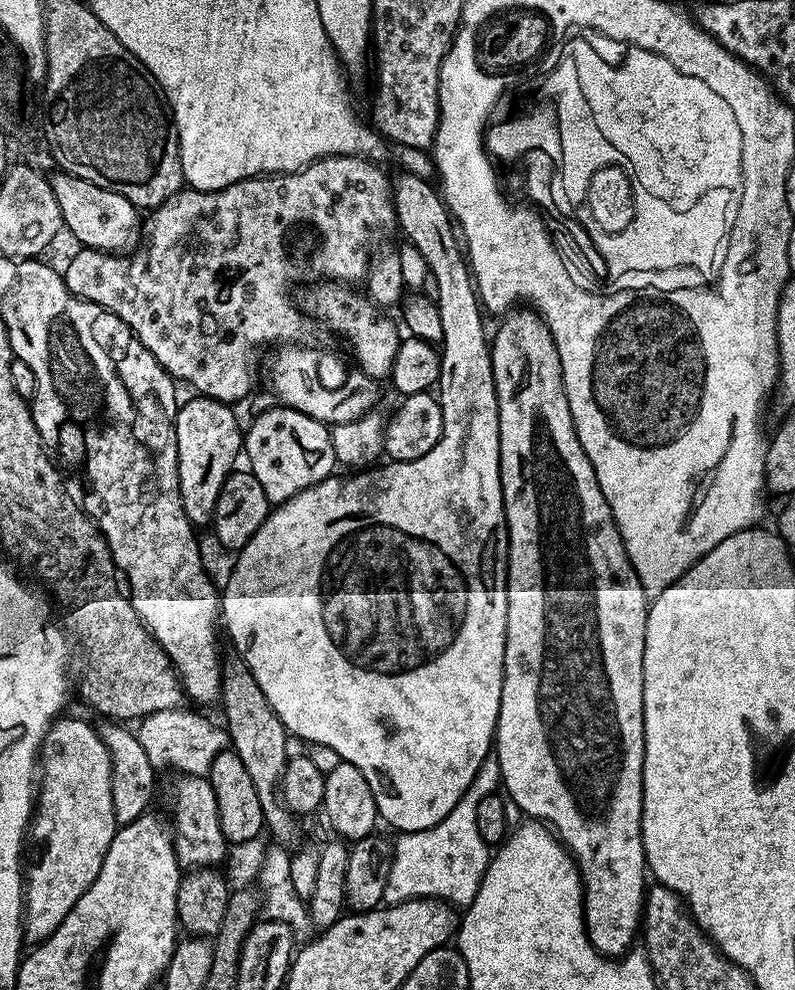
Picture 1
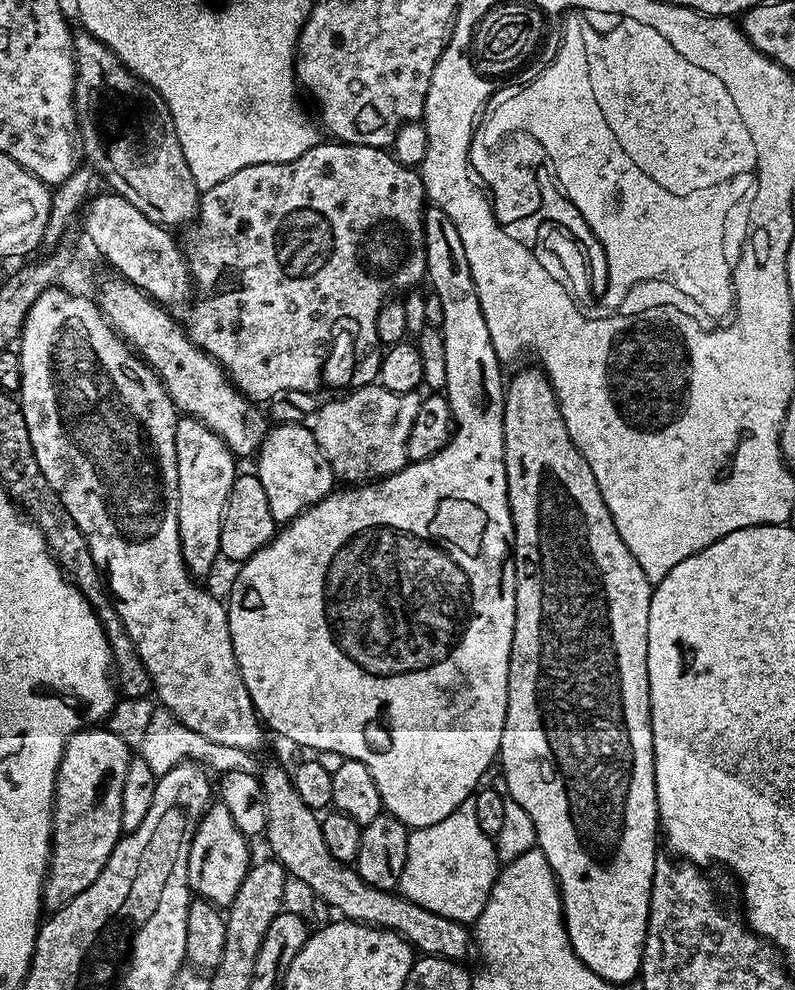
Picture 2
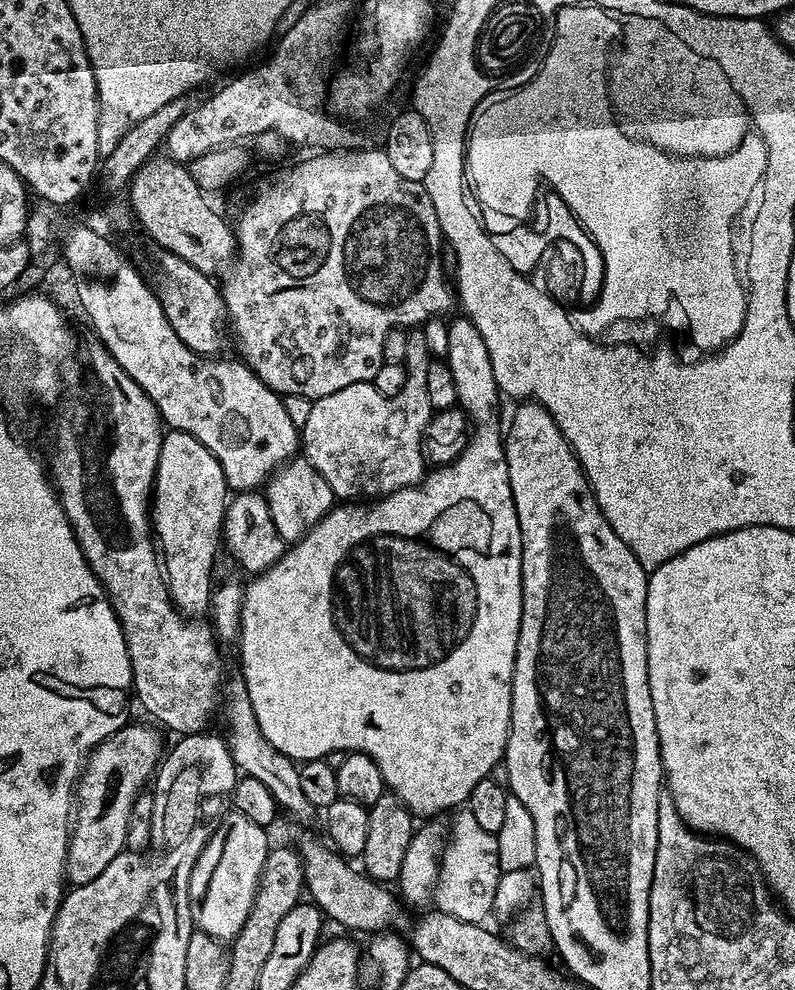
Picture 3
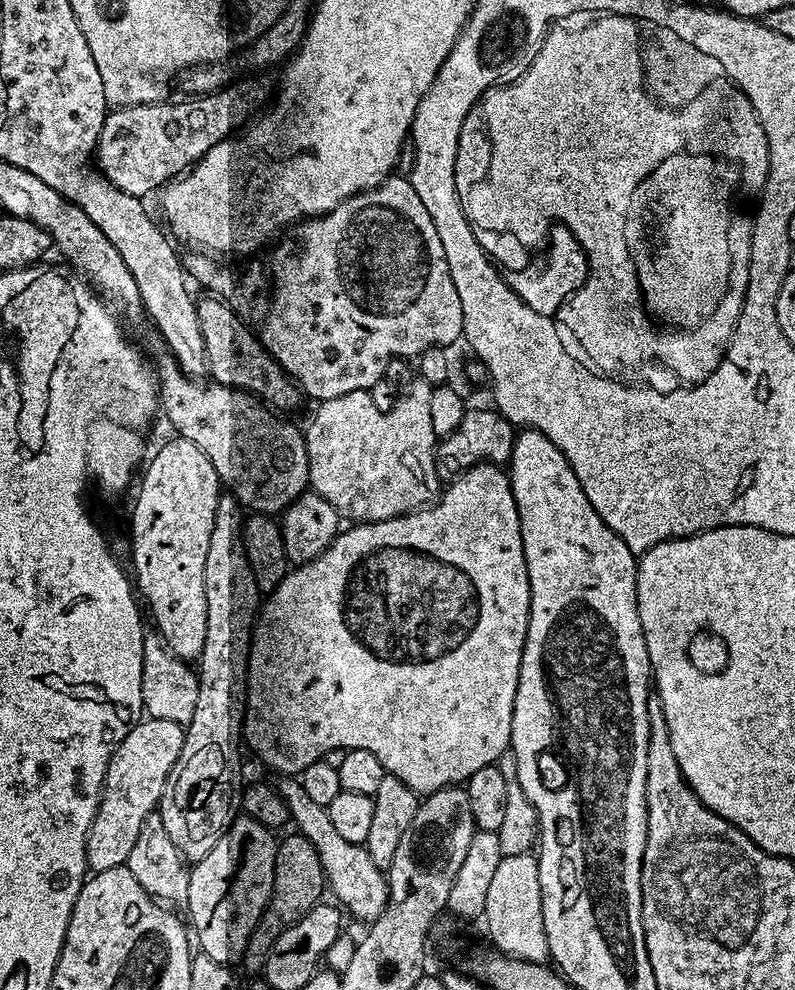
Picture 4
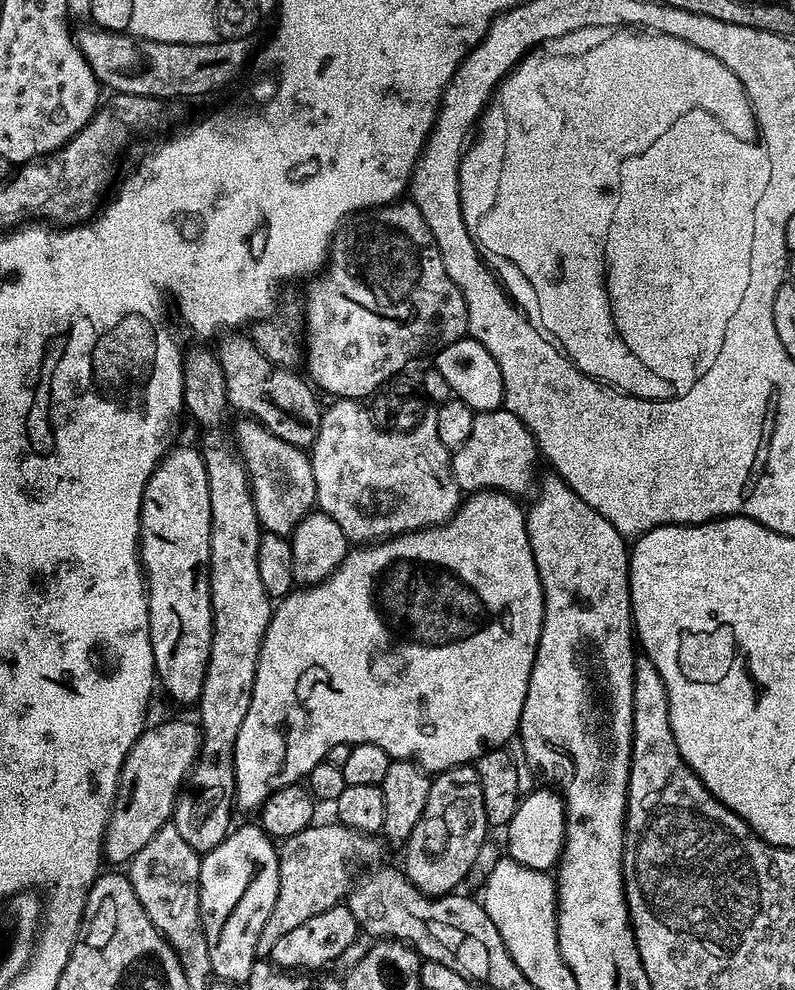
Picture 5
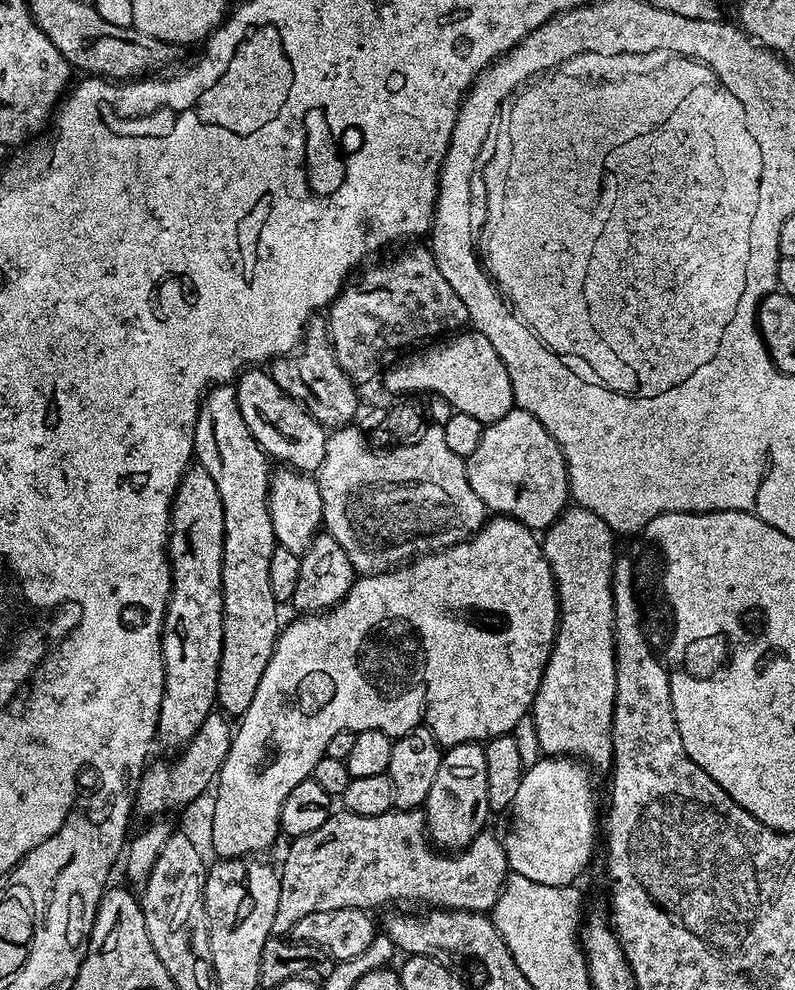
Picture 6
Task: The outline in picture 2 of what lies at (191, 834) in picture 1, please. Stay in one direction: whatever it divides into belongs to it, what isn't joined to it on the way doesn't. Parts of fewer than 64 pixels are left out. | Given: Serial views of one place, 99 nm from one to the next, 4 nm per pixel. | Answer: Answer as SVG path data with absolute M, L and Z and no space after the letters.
M216 802L200 819L198 830L194 834L194 842L190 846L188 859L188 886L199 899L209 900L217 906L227 906L234 902L234 894L238 894L238 886L242 886L242 878L246 878L250 867L249 837L234 826L234 818L230 818L230 810Z

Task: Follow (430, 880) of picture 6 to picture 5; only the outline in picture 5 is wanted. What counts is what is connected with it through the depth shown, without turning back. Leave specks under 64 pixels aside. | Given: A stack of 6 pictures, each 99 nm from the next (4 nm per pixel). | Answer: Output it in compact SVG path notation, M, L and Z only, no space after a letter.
M339 822L331 823L313 823L306 830L287 837L279 845L278 898L274 902L274 910L270 910L270 918L266 918L266 926L262 926L258 934L257 957L271 957L274 942L278 942L282 934L294 930L294 926L306 922L306 918L314 918L314 914L322 914L322 910L330 910L335 904L341 903L354 883L359 864L372 866L377 863L375 860L380 856L381 841L375 835L355 832Z

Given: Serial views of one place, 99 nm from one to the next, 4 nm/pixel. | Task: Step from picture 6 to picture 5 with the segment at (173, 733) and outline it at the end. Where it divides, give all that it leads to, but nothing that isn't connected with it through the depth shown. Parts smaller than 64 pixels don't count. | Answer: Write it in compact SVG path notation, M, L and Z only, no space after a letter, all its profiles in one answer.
M171 448L146 482L140 507L140 566L148 586L150 646L154 650L159 687L164 687L165 694L174 703L195 705L202 694L212 645L212 599L208 581L212 519L206 462L203 455L193 448Z

